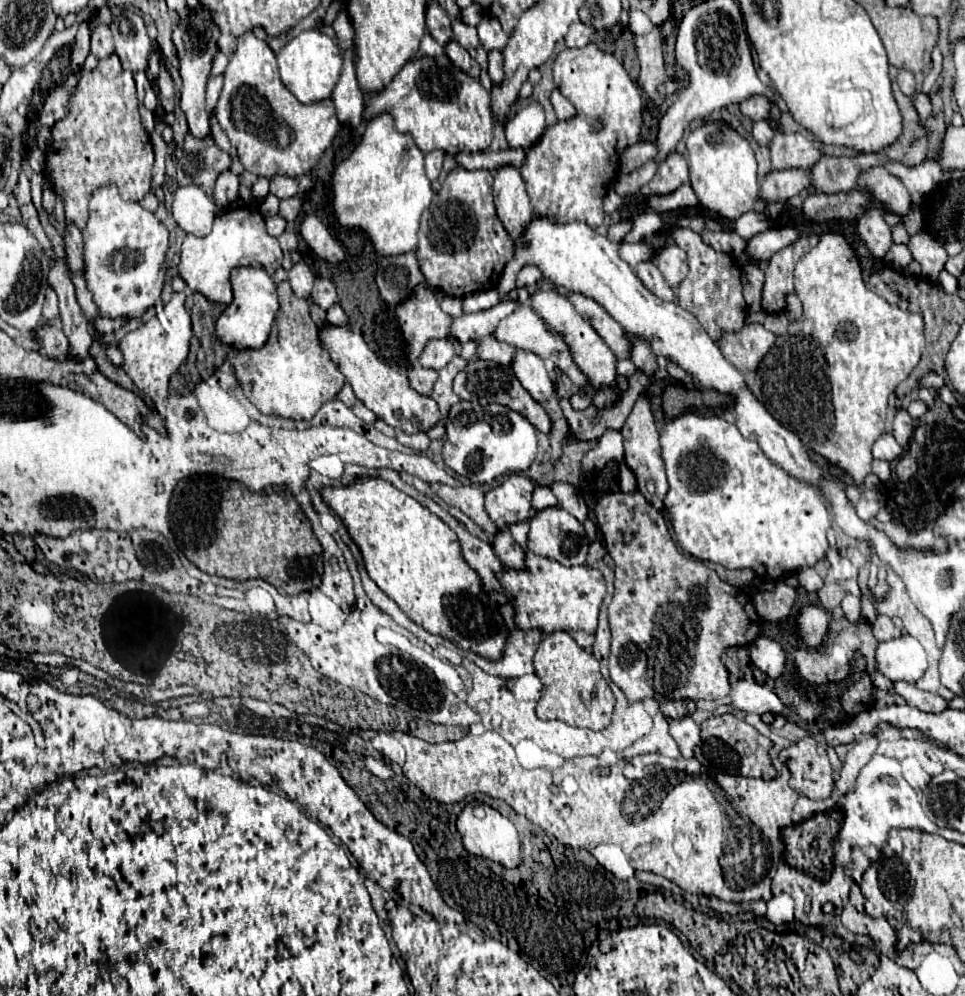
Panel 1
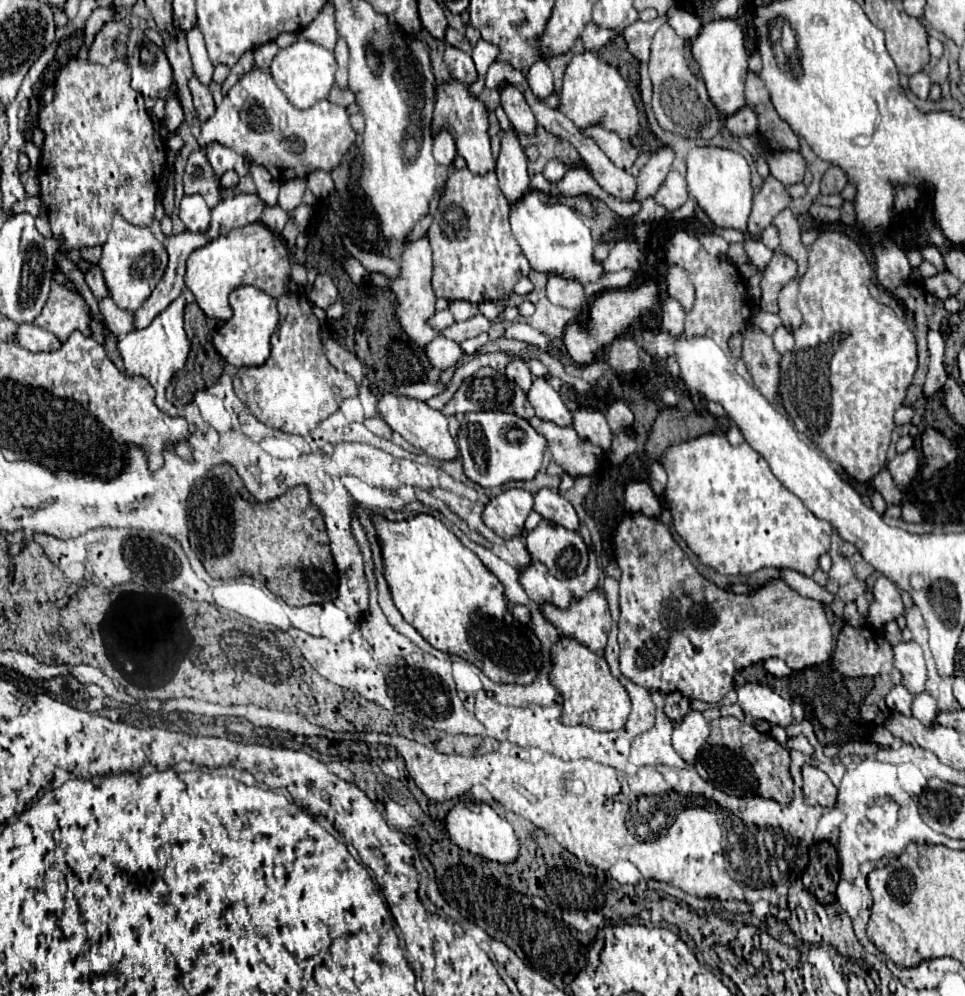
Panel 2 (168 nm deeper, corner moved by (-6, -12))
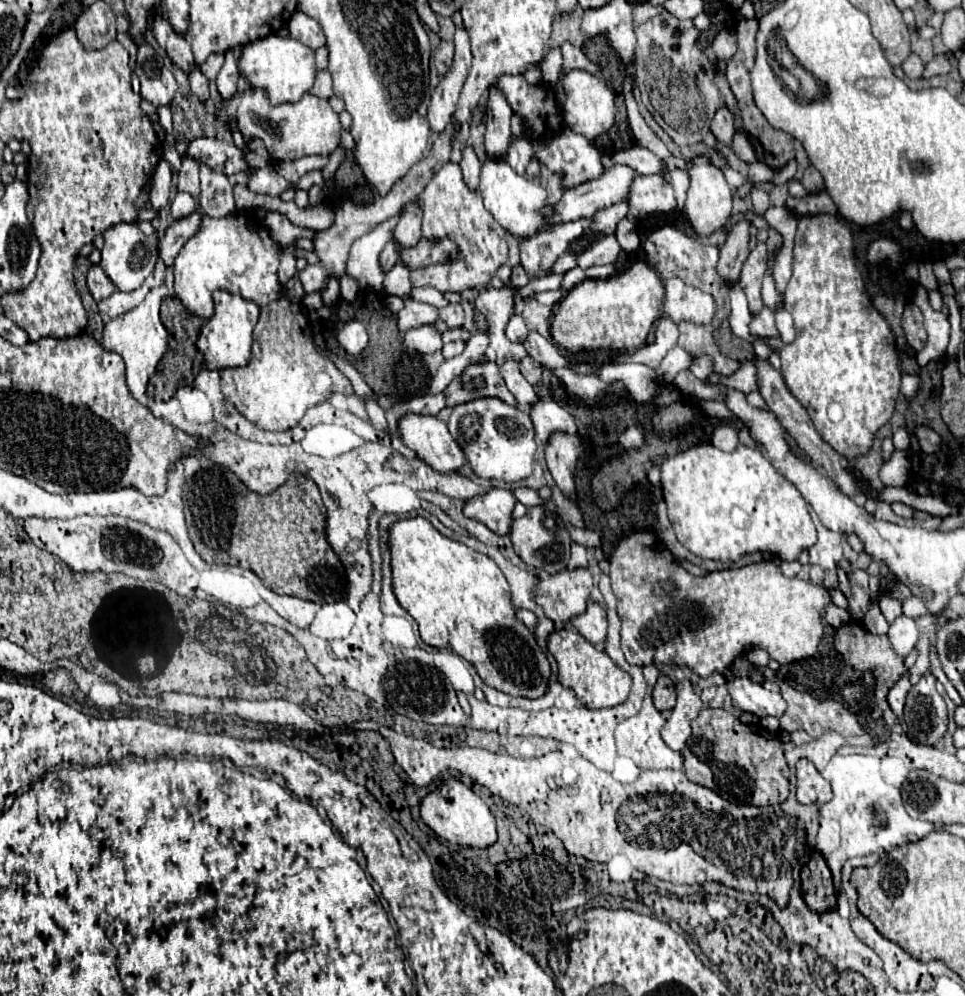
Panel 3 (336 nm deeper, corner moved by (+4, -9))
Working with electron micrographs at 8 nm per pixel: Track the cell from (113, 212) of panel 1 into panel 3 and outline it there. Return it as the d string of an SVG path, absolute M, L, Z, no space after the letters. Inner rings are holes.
M118 223L110 227L104 233L104 247L102 247L102 261L100 267L104 273L114 281L114 285L120 291L134 291L142 285L142 281L152 273L154 263L158 257L158 247L156 241L144 235L138 225L134 223Z

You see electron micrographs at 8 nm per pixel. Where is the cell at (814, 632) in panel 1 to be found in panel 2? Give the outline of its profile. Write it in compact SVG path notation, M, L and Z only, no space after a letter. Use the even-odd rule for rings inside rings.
M642 512L628 514L614 530L616 562L622 570L620 578L620 672L648 688L648 692L680 692L690 700L718 704L734 688L734 664L756 664L766 658L780 658L792 670L804 670L824 664L834 651L834 636L822 604L802 598L782 580L770 580L752 596L734 594L706 580L692 566L684 550L674 542L670 530L658 520Z

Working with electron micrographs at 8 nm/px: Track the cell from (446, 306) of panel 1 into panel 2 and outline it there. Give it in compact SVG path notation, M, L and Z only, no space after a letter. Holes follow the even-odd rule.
M442 310L442 312L436 312L432 318L430 318L430 326L434 326L436 330L442 330L446 326L450 326L454 322L454 316L450 310Z

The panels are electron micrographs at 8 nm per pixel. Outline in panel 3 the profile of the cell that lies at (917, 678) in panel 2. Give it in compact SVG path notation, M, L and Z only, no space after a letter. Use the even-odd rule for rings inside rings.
M900 615L892 625L890 625L890 631L888 631L888 639L892 643L892 649L900 655L900 657L906 657L918 643L918 627L914 623L914 619L906 617L906 615Z

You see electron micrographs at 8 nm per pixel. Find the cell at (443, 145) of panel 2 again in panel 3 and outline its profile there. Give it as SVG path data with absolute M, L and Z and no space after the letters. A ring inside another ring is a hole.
M456 29L454 35L454 63L448 69L448 73L442 77L438 87L434 89L430 107L428 107L428 121L430 129L440 133L444 131L446 123L450 121L450 115L458 103L458 95L462 91L462 85L468 77L470 65L472 65L472 53L470 53L470 37L464 29Z

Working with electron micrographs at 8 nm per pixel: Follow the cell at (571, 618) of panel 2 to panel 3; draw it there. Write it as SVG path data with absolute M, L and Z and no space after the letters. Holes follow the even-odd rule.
M590 603L584 615L578 615L572 619L572 625L592 643L592 645L602 645L606 641L608 633L608 619L604 607L598 603Z

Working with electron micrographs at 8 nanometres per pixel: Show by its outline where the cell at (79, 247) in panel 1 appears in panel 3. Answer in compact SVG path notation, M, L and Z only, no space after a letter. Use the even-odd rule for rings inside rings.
M94 265L88 271L88 289L96 301L102 301L116 291L116 285L110 281L110 277L106 277L106 273L102 273L100 265Z

